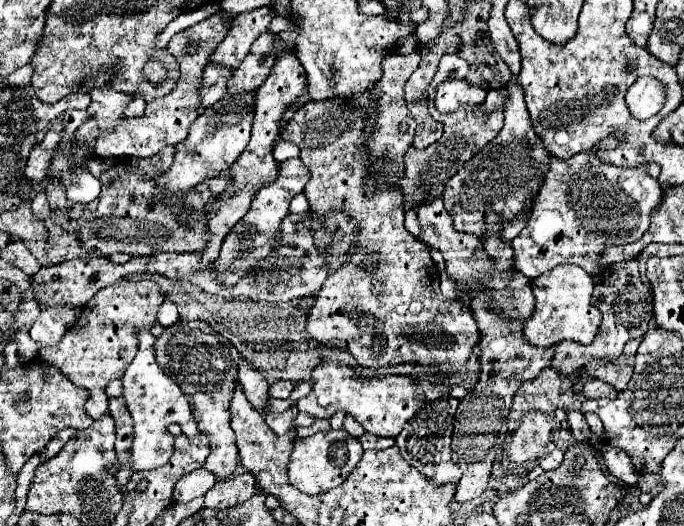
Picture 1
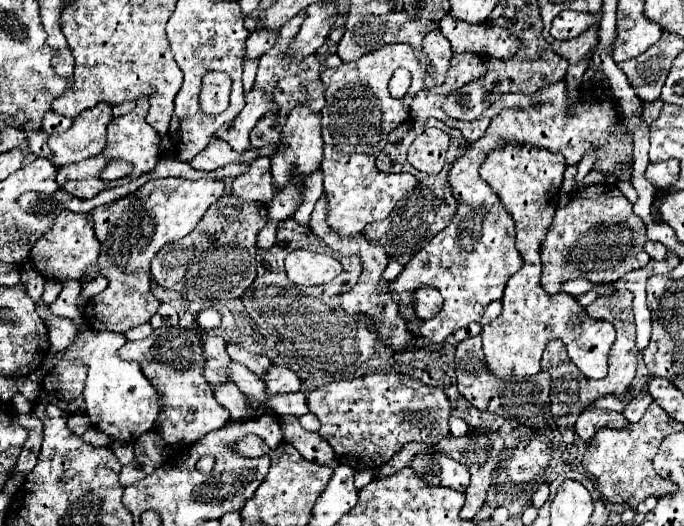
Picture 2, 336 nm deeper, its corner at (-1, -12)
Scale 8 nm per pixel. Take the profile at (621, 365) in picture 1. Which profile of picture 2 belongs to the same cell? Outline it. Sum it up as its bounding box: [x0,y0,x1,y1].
[623,394,653,422]

